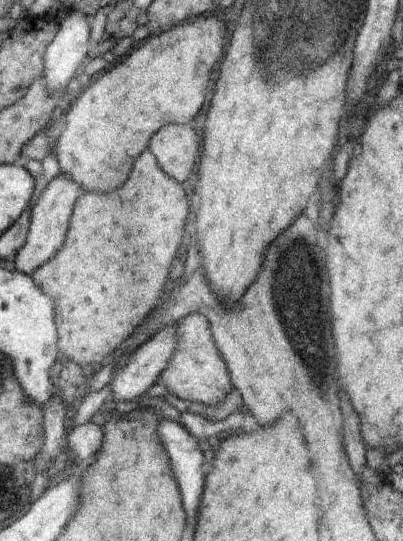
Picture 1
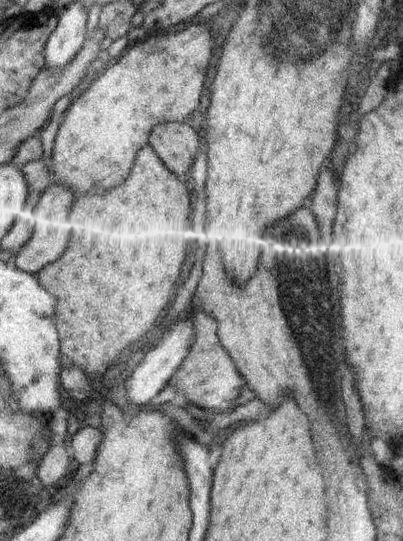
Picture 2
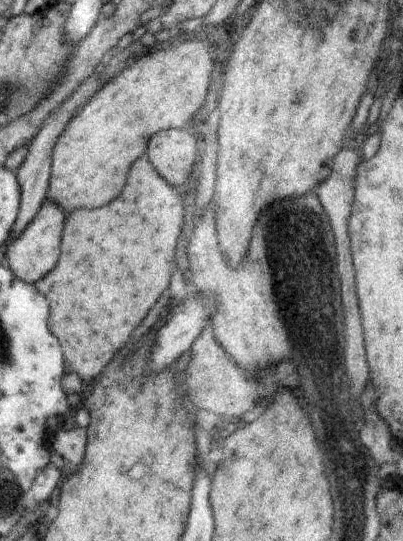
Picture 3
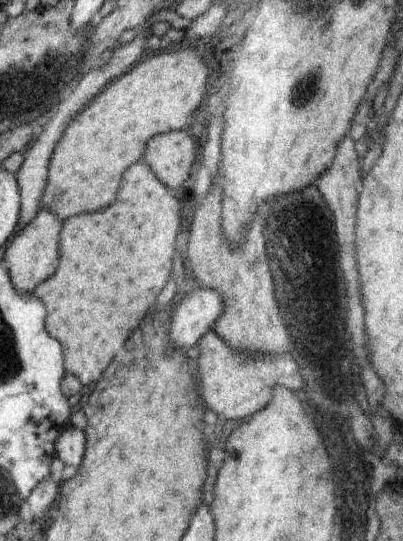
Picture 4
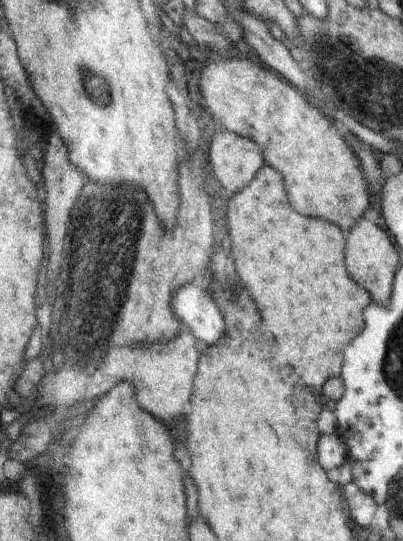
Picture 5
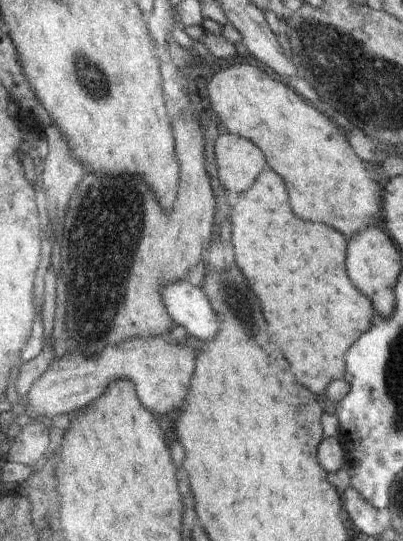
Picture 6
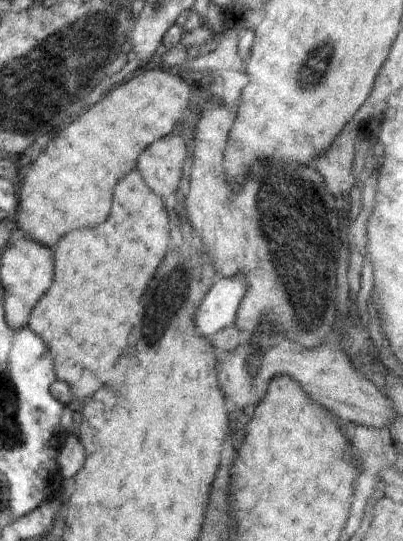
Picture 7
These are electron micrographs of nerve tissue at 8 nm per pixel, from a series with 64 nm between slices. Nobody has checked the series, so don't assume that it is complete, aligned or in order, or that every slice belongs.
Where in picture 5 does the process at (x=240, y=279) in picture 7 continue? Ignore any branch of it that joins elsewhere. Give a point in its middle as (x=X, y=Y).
(x=193, y=306)

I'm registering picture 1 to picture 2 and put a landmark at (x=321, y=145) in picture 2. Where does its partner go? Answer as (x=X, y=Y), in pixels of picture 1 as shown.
(x=327, y=147)

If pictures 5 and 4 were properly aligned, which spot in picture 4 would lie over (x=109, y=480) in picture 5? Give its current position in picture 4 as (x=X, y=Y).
(x=293, y=480)

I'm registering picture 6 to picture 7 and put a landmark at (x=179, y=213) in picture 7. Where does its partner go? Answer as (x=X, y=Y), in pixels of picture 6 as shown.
(x=223, y=213)

